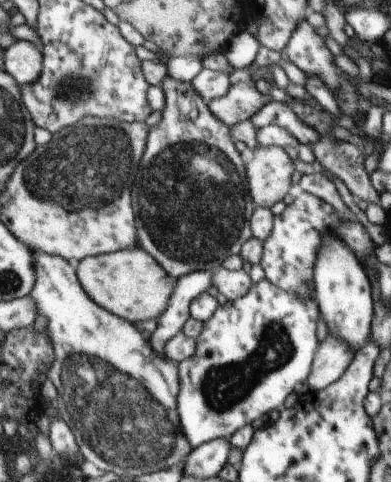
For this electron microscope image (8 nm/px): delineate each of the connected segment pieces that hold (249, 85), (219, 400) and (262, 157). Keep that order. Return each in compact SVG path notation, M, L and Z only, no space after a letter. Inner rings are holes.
M249 67L232 70L230 77L226 95L210 100L209 109L223 124L235 126L249 121L270 99L255 89Z
M263 278L252 283L243 296L232 301L222 300L212 315L202 322L202 329L194 339L196 345L193 354L178 362L177 366L180 390L176 397L176 411L192 448L213 439L227 440L237 428L251 424L255 418L271 410L277 410L293 392L293 386L307 378L311 358L317 348L317 305L313 298L302 299Z
M257 146L247 153L247 176L250 176L251 196L254 196L255 204L269 209L287 194L291 186L293 164L281 147Z

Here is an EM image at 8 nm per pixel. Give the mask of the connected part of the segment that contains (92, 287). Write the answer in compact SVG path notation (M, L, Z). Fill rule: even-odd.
M137 244L120 251L87 257L74 265L76 276L90 299L94 300L95 304L100 307L107 309L107 312L136 325L139 330L141 330L143 320L157 320L158 316L166 310L177 280L168 275L164 268L144 248L137 246Z

